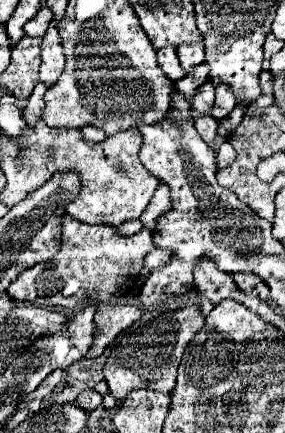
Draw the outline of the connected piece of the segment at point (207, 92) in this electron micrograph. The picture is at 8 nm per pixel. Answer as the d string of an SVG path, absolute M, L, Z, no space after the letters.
M206 81L202 87L198 87L196 95L192 97L192 109L200 115L208 115L212 103L214 103L214 85Z

